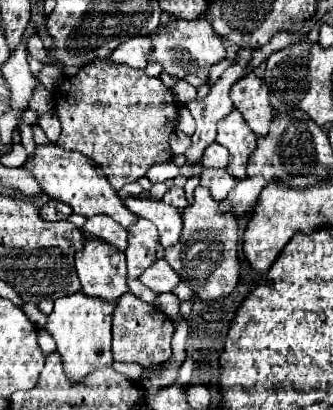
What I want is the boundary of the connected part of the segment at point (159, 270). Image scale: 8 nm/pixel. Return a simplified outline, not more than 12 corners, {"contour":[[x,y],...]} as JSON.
{"contour":[[164,257],[140,275],[154,293],[166,293],[180,283]]}

